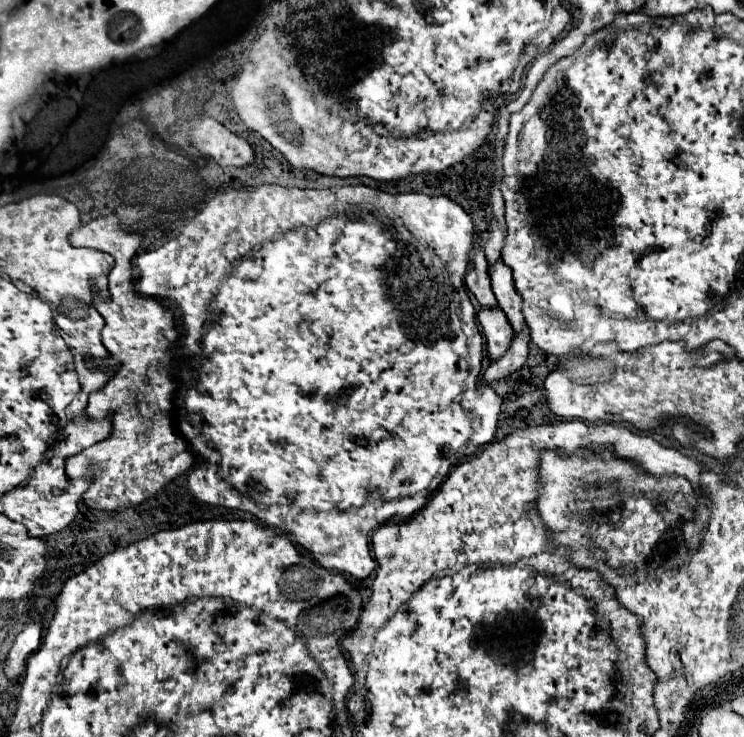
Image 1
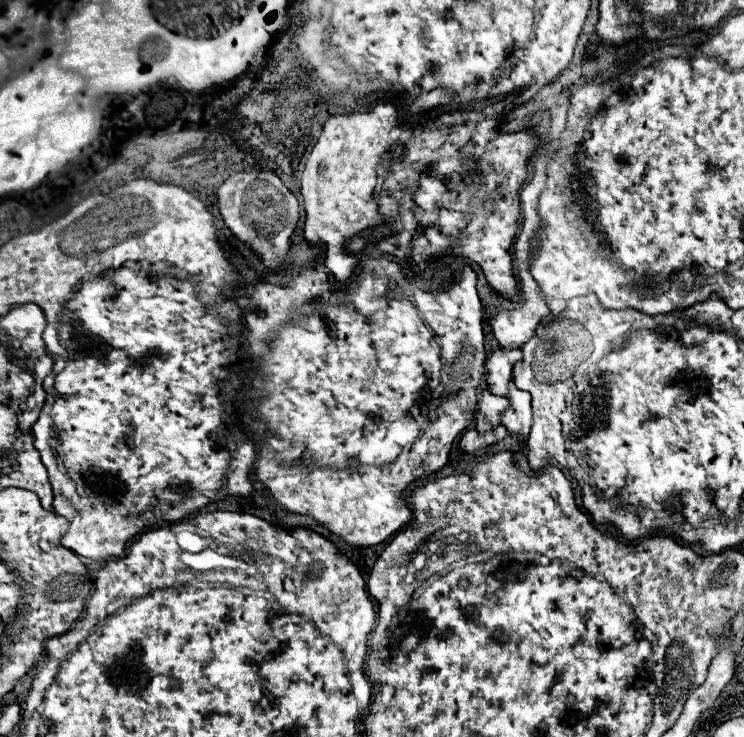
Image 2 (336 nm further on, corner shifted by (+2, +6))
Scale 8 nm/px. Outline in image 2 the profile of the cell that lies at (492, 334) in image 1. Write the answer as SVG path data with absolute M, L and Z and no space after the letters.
M489 386L477 388L477 412L475 412L475 426L479 430L489 430L497 426L501 420L501 412L509 406L509 400L505 396L497 396L489 390Z

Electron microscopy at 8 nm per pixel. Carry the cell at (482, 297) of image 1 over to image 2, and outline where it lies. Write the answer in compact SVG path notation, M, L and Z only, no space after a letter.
M497 346L491 350L485 362L485 378L491 384L493 392L499 392L501 396L507 396L507 382L513 372L515 362L521 358L519 348L503 348Z

